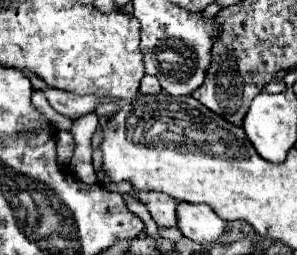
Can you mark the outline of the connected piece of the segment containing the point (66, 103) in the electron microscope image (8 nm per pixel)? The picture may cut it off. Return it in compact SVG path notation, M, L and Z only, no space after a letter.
M32 72L26 76L30 78L32 82L32 88L36 90L42 90L50 102L50 106L62 114L62 116L68 116L70 120L78 120L80 116L88 114L88 112L94 112L100 104L106 104L110 102L108 96L94 96L94 94L86 94L86 96L78 96L78 94L72 94L72 92L66 92L66 90L56 90L56 88L48 88L44 84L44 80L40 80L38 76L34 76Z

